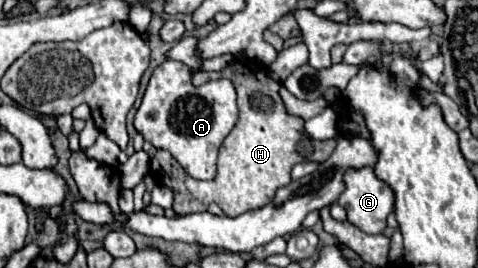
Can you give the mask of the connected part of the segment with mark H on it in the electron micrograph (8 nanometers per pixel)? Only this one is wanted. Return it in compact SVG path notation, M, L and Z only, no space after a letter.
M235 60L221 72L195 72L193 84L205 84L219 78L231 80L237 90L239 120L219 148L217 178L213 182L191 178L167 150L157 150L157 154L151 158L151 174L157 184L163 184L175 192L173 210L177 216L207 212L211 202L217 202L229 218L245 214L247 210L257 210L259 206L267 206L267 202L275 198L275 190L291 182L291 168L295 164L325 162L335 150L335 138L323 142L313 140L303 128L303 118L287 114L279 96L281 84L267 76L267 68L261 68L251 60Z

